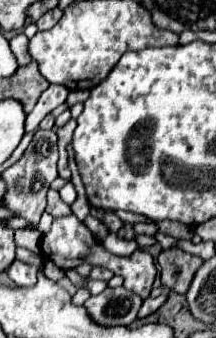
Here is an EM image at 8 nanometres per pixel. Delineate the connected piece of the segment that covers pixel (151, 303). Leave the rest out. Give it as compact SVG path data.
M163 292L159 298L145 298L143 300L143 304L141 304L141 308L139 308L139 312L137 312L137 318L145 318L145 316L149 316L149 314L153 314L163 302L167 300L167 294Z

